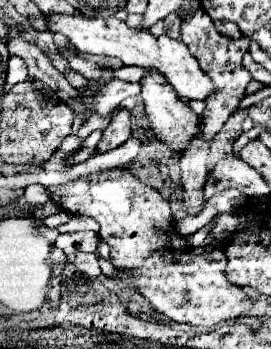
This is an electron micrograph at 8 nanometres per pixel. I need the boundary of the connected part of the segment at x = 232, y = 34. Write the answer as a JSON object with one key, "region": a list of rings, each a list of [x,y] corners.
{"region":[[[216,20],[214,23],[221,34],[233,39],[242,37],[242,33],[235,23],[225,20]]]}

